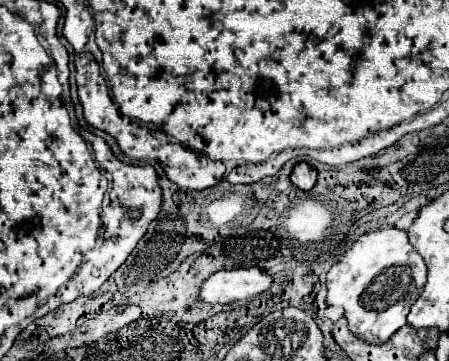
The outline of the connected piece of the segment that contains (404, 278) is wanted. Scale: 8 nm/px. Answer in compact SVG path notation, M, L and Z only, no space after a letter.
M395 227L361 235L327 273L327 305L343 307L343 317L353 335L365 343L385 343L407 323L409 307L423 291L427 267L411 247L407 233Z

